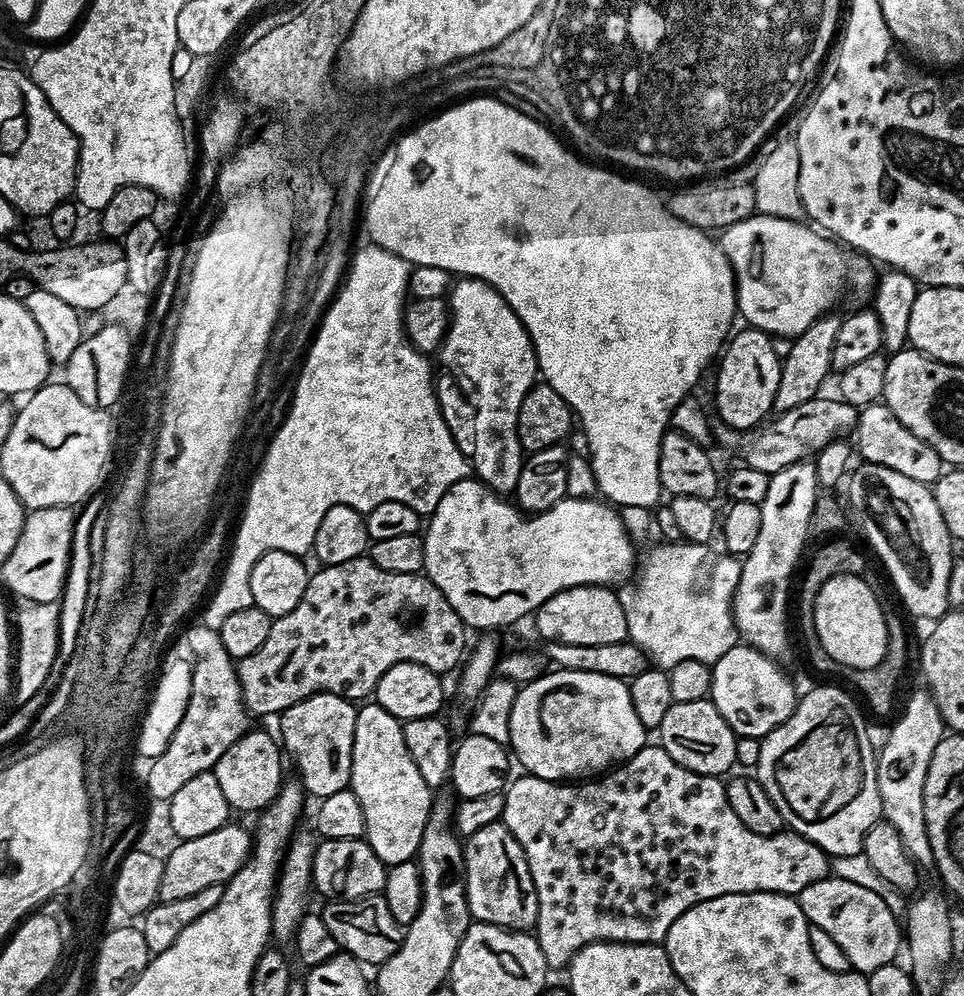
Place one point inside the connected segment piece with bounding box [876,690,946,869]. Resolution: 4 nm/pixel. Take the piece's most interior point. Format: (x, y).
(902, 763)

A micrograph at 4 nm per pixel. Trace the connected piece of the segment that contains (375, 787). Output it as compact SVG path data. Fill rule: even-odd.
M375 702L361 703L356 710L350 787L358 802L362 802L362 814L366 818L363 839L368 841L370 850L386 866L413 859L419 853L428 815L432 812L434 792L426 786L426 778L418 774L410 750L406 750L402 721Z

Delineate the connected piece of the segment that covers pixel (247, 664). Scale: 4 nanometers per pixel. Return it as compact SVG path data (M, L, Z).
M367 555L317 569L309 575L306 594L298 606L290 614L275 617L266 642L236 664L242 698L253 717L275 717L316 692L333 692L353 702L367 701L376 691L378 678L398 662L414 662L441 674L461 663L466 652L466 625L427 576L418 572L390 574L390 570L374 566Z

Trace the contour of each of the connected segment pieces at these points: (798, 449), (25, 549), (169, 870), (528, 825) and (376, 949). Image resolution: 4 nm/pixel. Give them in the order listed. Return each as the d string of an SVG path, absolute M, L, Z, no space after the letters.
M817 398L810 402L802 402L798 406L794 406L794 410L779 413L775 418L772 418L776 420L769 419L755 433L756 437L752 437L752 434L744 430L720 426L715 429L715 439L721 440L726 447L741 452L744 455L743 463L747 467L769 474L777 472L786 466L796 464L799 460L815 457L832 440L841 439L846 434L843 432L851 433L855 429L858 410L854 405L847 404L846 401L839 398L824 399Z
M62 506L34 508L25 515L22 534L10 558L6 558L2 566L4 584L13 592L13 597L34 598L34 602L57 602L61 599L76 522L77 513Z
M229 822L218 830L210 830L210 834L202 834L202 838L173 843L172 853L163 857L160 900L174 902L178 898L187 898L189 894L198 894L198 890L206 890L206 886L227 884L252 855L253 839L249 829L247 832L242 825Z
M645 746L638 750L623 764L611 769L599 778L587 782L561 782L559 780L543 780L537 776L520 774L507 785L503 793L505 806L502 823L514 834L514 838L522 846L526 854L526 862L530 866L530 878L534 878L534 890L538 894L538 918L534 935L542 946L542 954L546 958L549 969L567 969L572 963L572 956L582 946L593 944L599 940L613 940L619 944L660 944L666 938L670 926L686 910L693 908L698 902L706 902L710 898L718 898L722 894L742 894L743 892L781 892L784 896L796 896L806 886L823 880L830 872L830 857L814 842L791 830L774 833L773 836L754 834L738 818L727 801L725 781L718 776L703 776L694 770L676 764L670 754L659 746Z
M383 895L367 896L361 900L333 900L325 905L322 915L330 934L334 934L337 949L347 952L361 965L385 964L404 941L405 929L394 922L394 914L390 914L390 906L386 906Z

